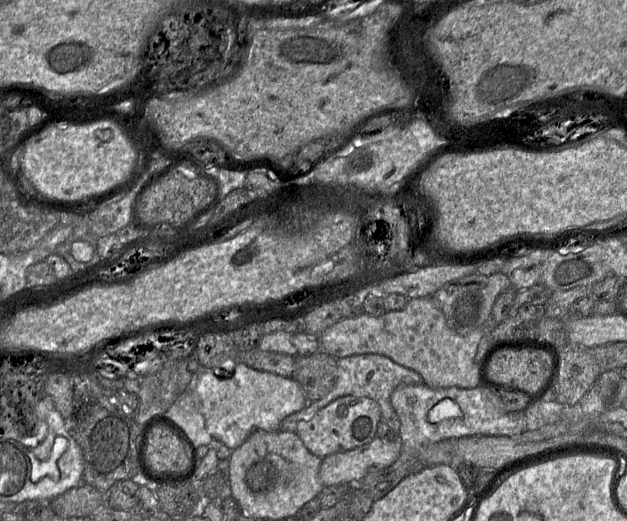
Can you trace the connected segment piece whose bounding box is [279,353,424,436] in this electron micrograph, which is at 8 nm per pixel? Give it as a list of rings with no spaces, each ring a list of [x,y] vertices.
[[[366,353],[337,359],[337,381],[329,393],[317,401],[308,402],[303,409],[287,416],[281,422],[279,430],[296,432],[297,423],[299,421],[310,420],[320,409],[338,397],[354,395],[368,397],[376,401],[380,406],[382,419],[385,420],[395,431],[397,436],[399,436],[400,420],[391,405],[390,396],[394,389],[401,383],[424,385],[424,380],[416,371],[399,365],[389,357],[380,354]]]

